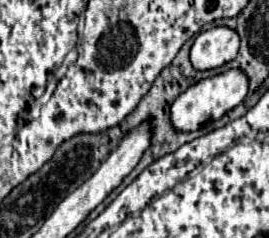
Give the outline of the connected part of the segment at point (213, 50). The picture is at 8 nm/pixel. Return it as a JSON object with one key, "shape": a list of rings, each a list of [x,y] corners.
{"shape":[[[213,27],[195,37],[189,57],[193,69],[205,71],[233,61],[237,51],[239,51],[237,33],[227,27]]]}

